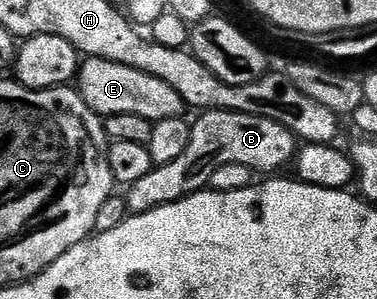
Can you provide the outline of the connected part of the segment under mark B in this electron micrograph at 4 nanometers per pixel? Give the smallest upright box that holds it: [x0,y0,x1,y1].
[124,111,300,215]

